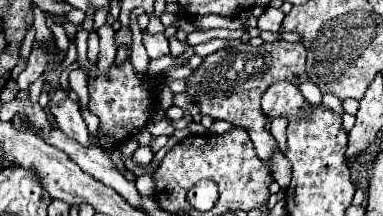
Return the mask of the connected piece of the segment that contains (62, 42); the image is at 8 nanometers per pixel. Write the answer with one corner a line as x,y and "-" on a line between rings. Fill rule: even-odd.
47,18
46,24
53,33
53,39
56,47
67,53
69,48
69,40
63,27
56,23
52,18

